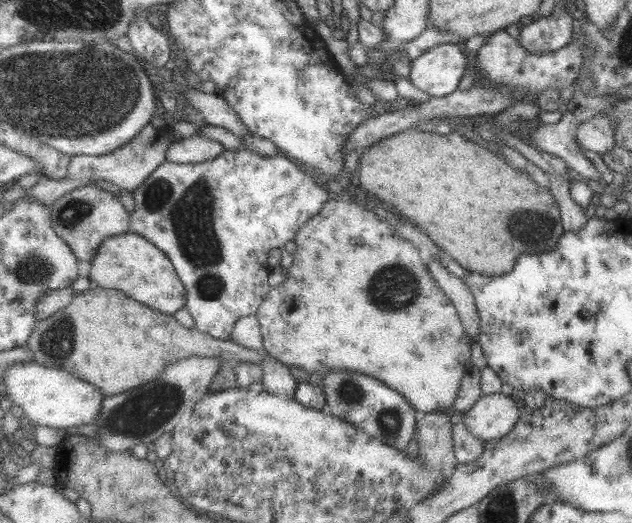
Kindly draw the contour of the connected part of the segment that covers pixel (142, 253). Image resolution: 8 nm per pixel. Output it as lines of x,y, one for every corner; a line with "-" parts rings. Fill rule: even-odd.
128,231
107,238
90,264
89,279
96,283
97,287
123,290
131,298
164,314
173,315
186,308
189,293
178,277
174,263
166,252
141,234

